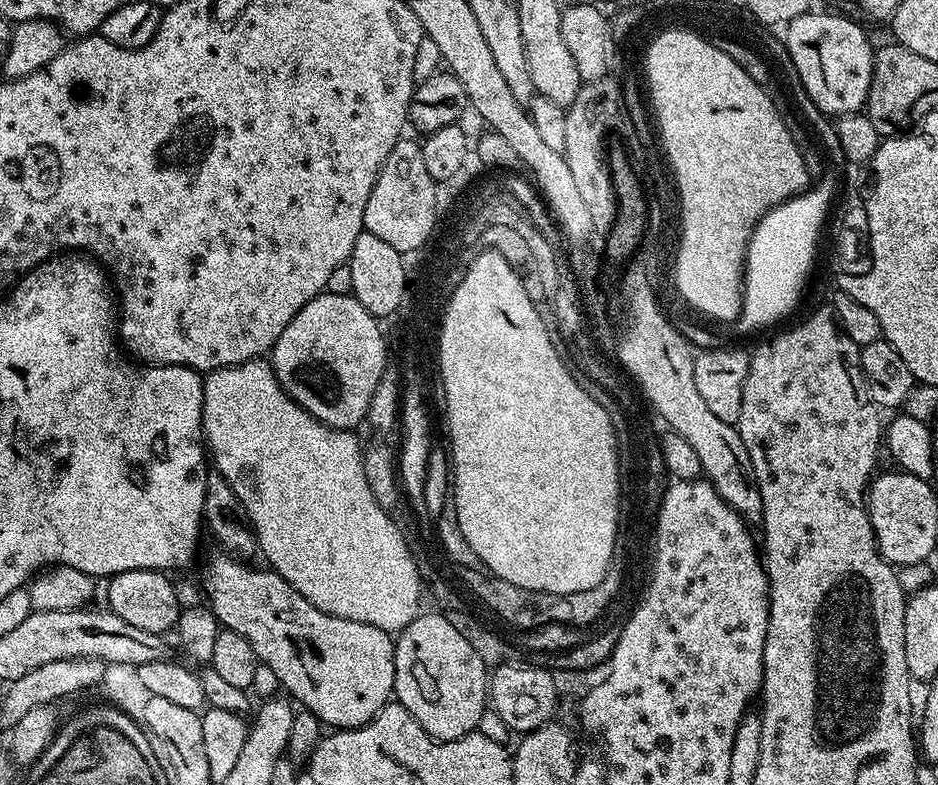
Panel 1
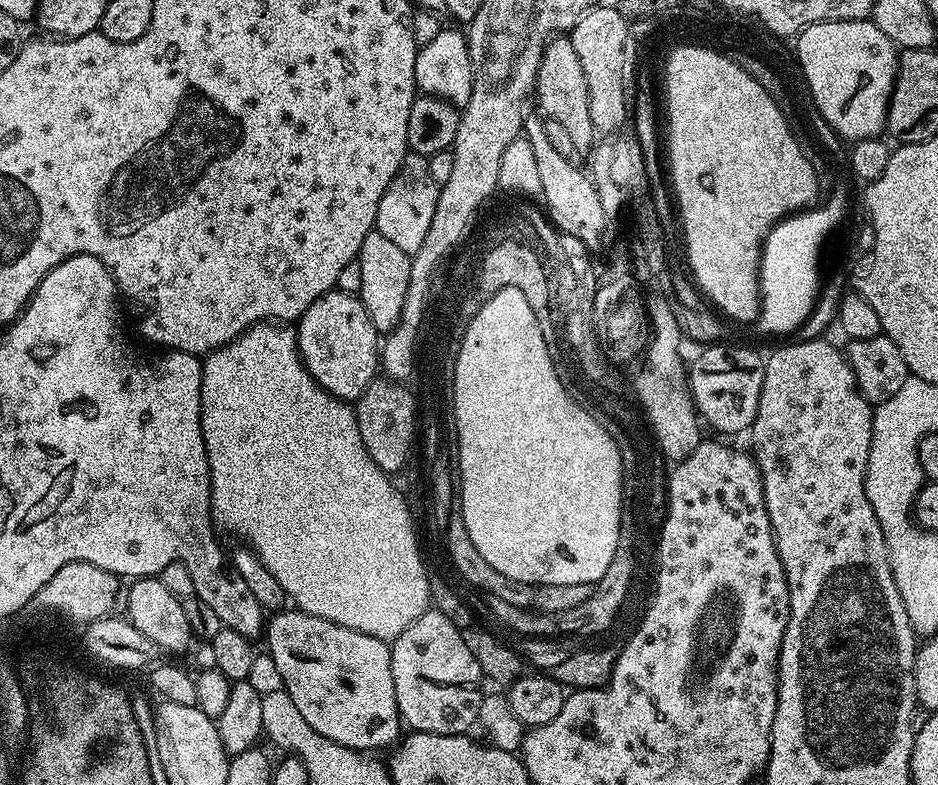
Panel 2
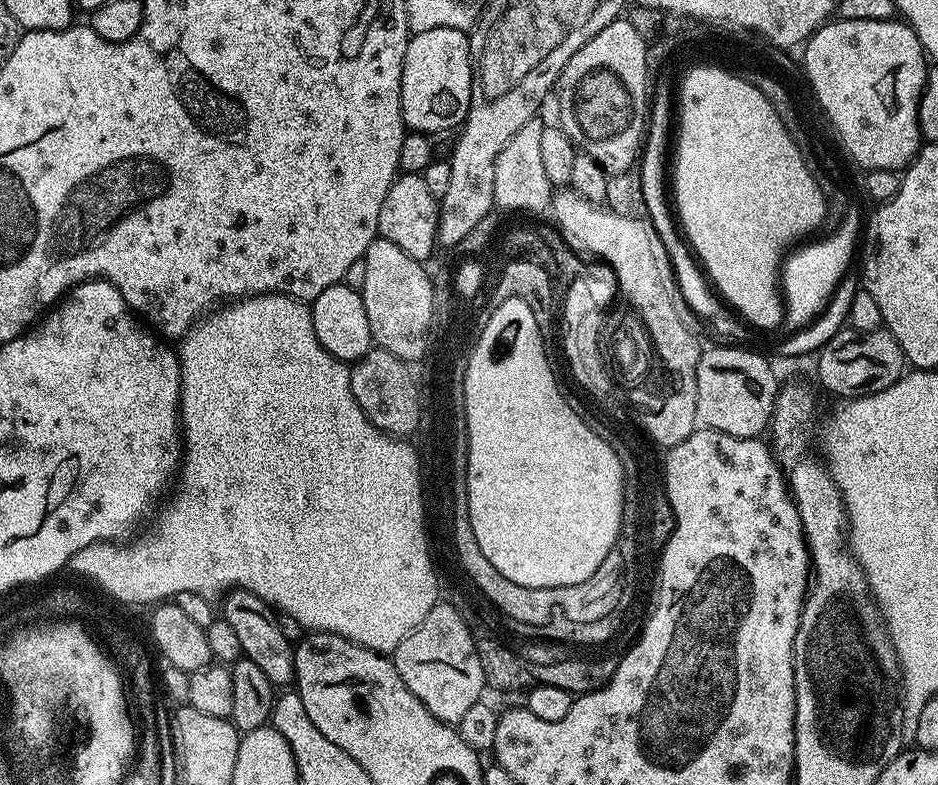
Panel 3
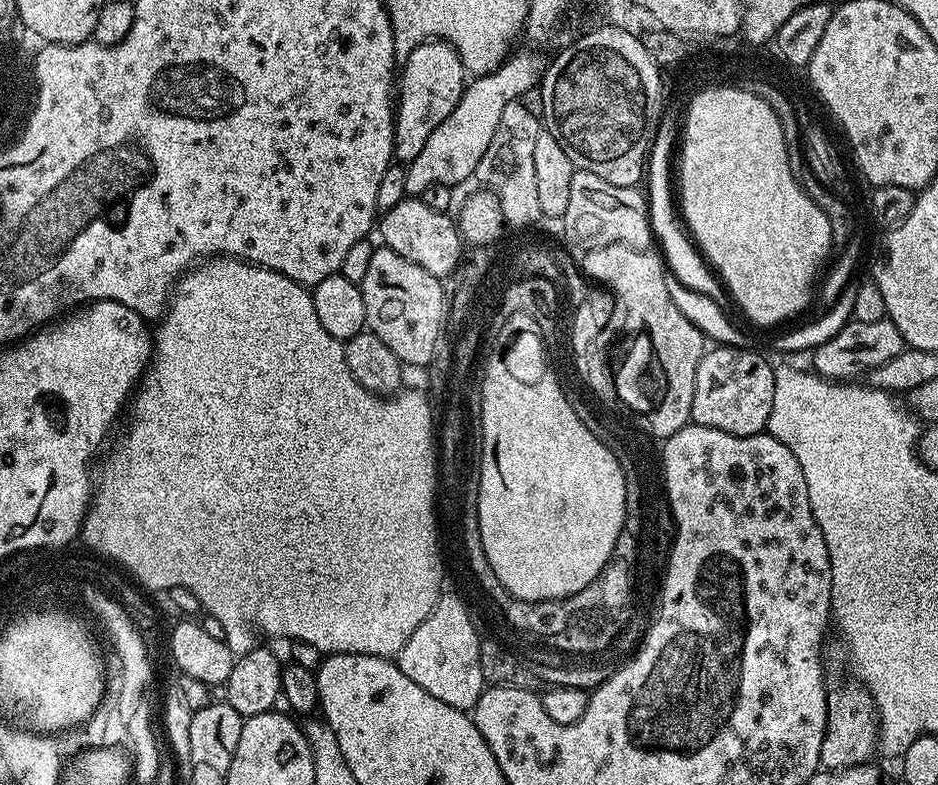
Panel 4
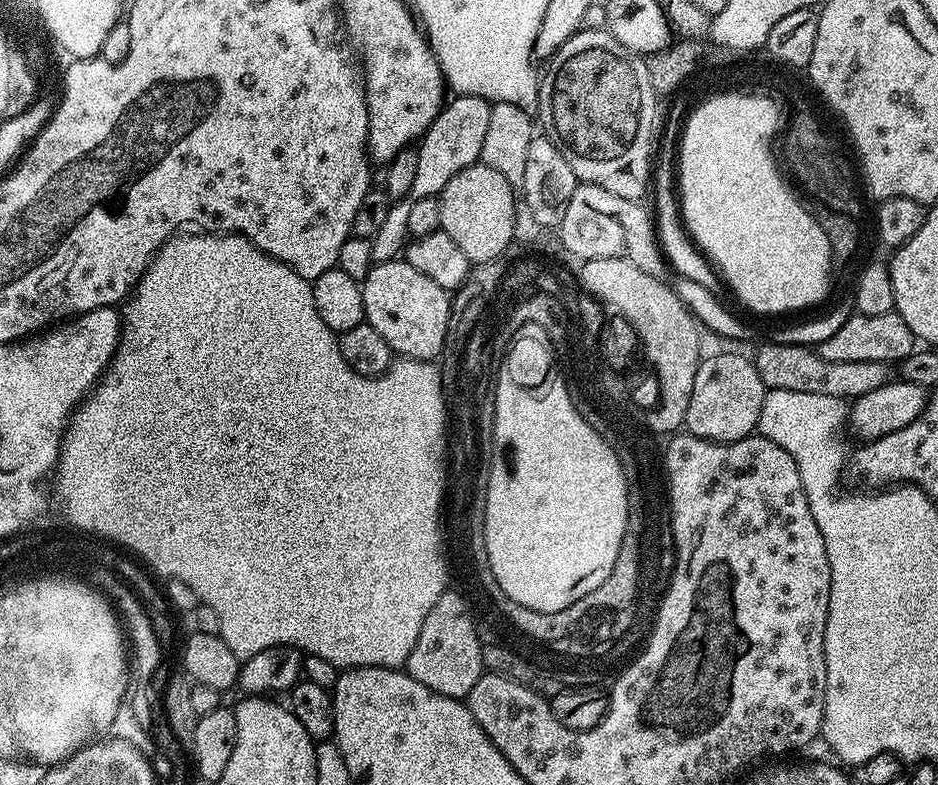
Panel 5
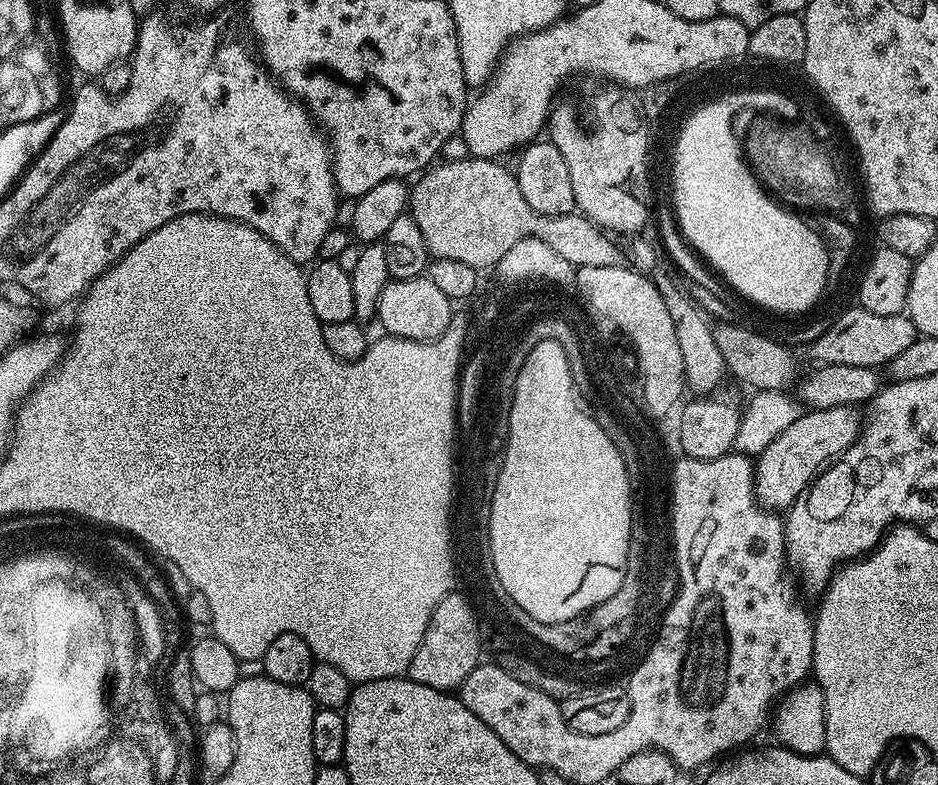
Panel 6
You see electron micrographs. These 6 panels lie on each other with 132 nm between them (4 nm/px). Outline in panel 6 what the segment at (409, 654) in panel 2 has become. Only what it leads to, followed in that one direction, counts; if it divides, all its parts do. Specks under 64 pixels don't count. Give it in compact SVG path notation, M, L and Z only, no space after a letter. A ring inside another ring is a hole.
M451 596L451 599L443 599L442 602L438 602L438 606L434 606L432 617L426 626L426 634L410 662L406 676L414 682L422 682L422 686L448 692L459 689L460 683L481 660L482 649L472 604L465 599Z

